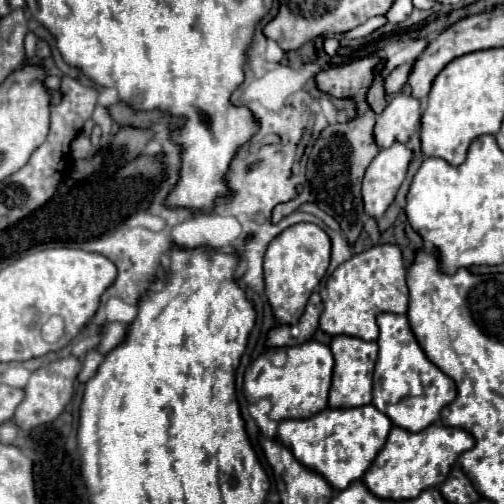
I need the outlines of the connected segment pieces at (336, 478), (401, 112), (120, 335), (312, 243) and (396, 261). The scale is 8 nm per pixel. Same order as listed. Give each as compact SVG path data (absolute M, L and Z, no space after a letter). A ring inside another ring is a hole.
M372 404L358 408L326 408L308 420L282 420L278 426L278 440L294 454L294 458L328 480L334 490L346 490L350 482L360 480L382 450L392 420L378 412Z
M402 92L392 98L374 124L374 142L378 148L390 148L390 144L406 144L410 134L420 122L420 100Z
M110 322L104 328L104 338L102 338L100 346L98 346L98 352L100 354L110 352L110 348L116 348L118 344L122 344L124 338L126 338L126 324L122 324L122 322Z
M294 224L278 234L264 256L264 284L266 296L272 304L274 316L280 324L296 324L304 312L304 306L320 284L322 276L326 274L330 264L330 238L328 234L316 224Z
M378 244L354 258L342 262L326 282L324 312L320 316L320 328L330 334L348 334L362 340L376 340L378 326L376 316L380 312L406 314L408 312L408 286L406 266L400 248L394 244Z

